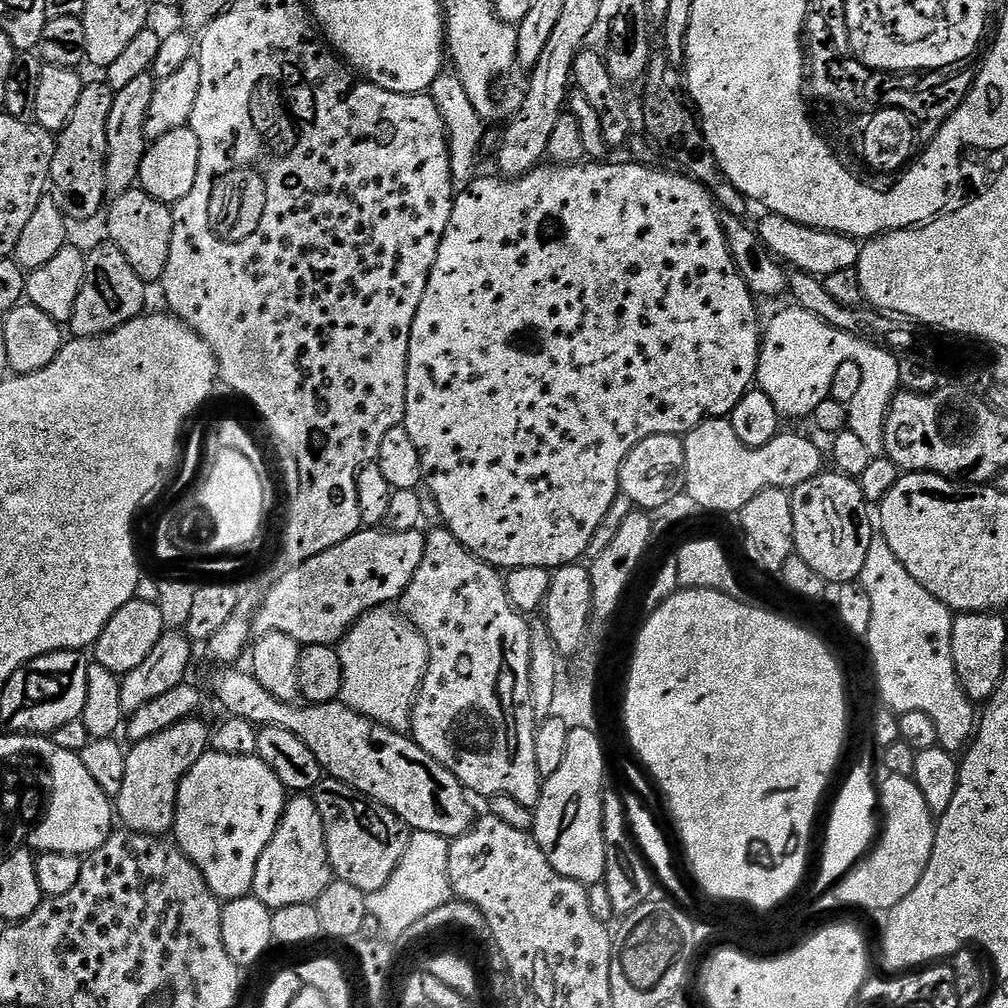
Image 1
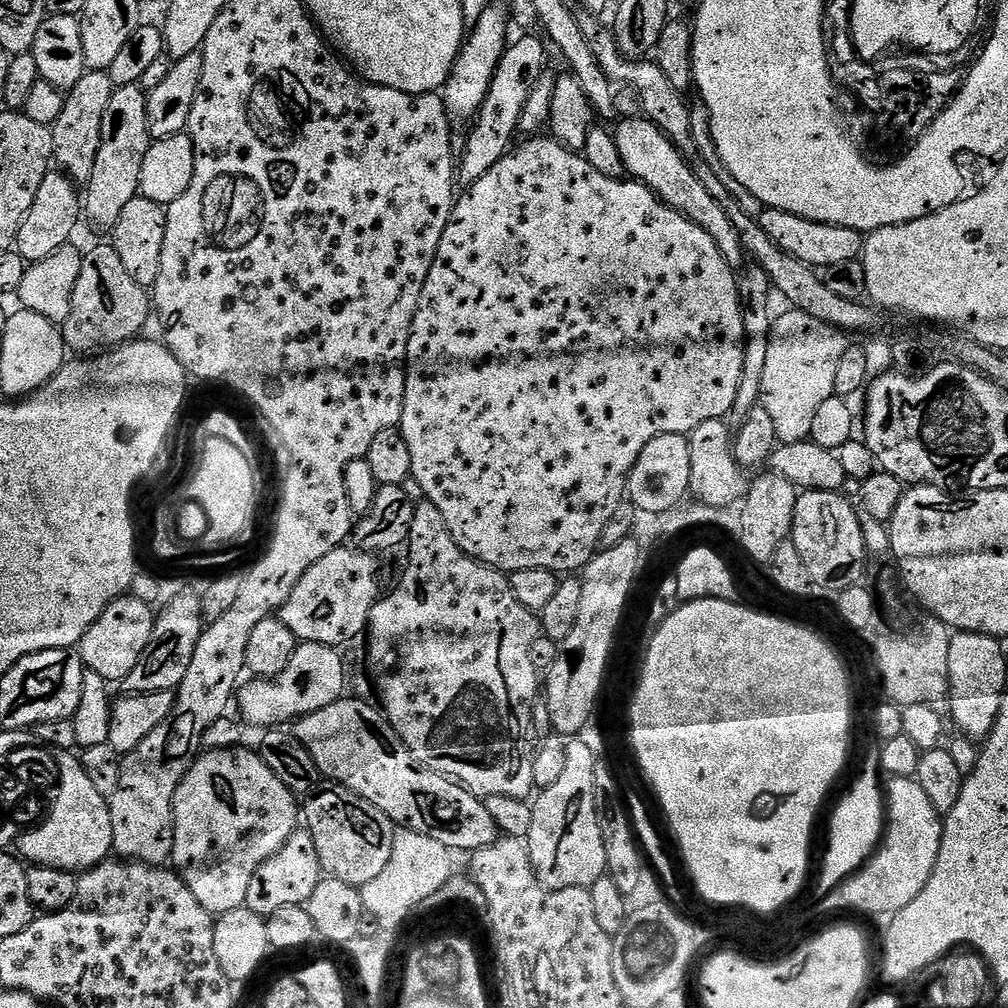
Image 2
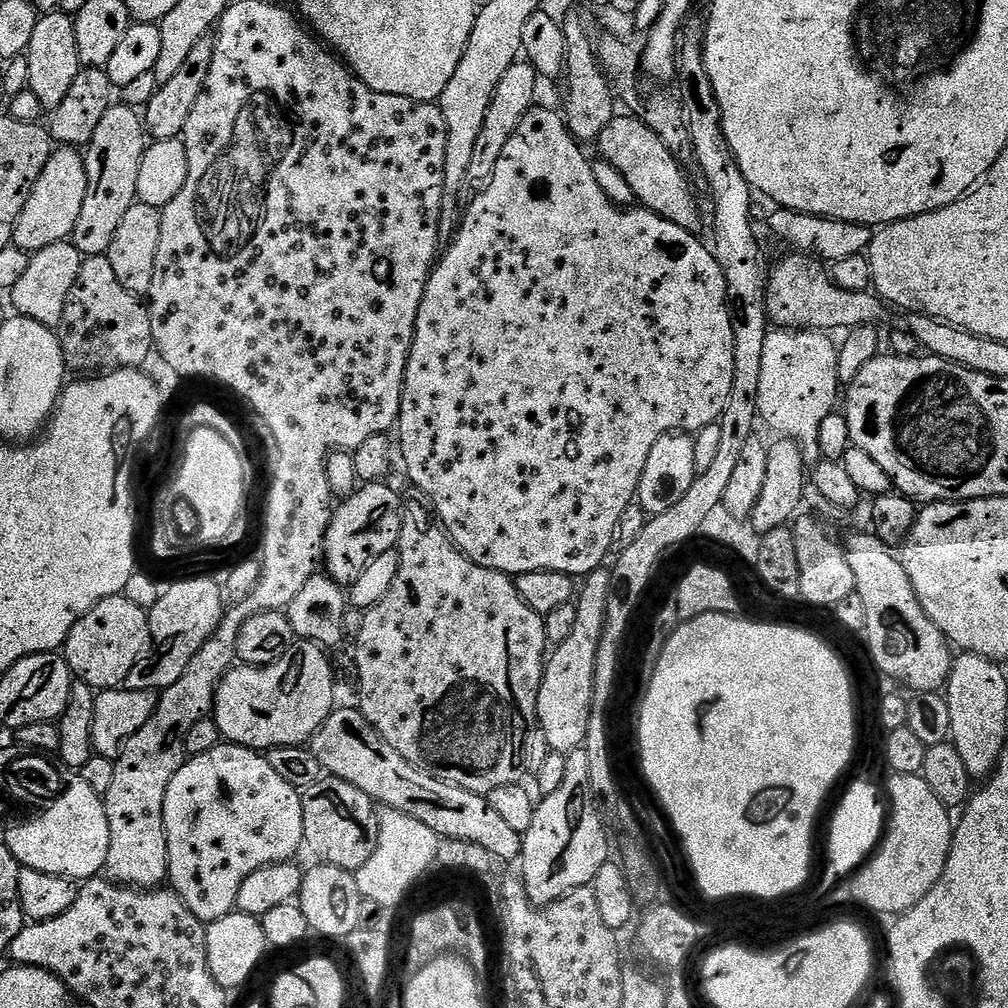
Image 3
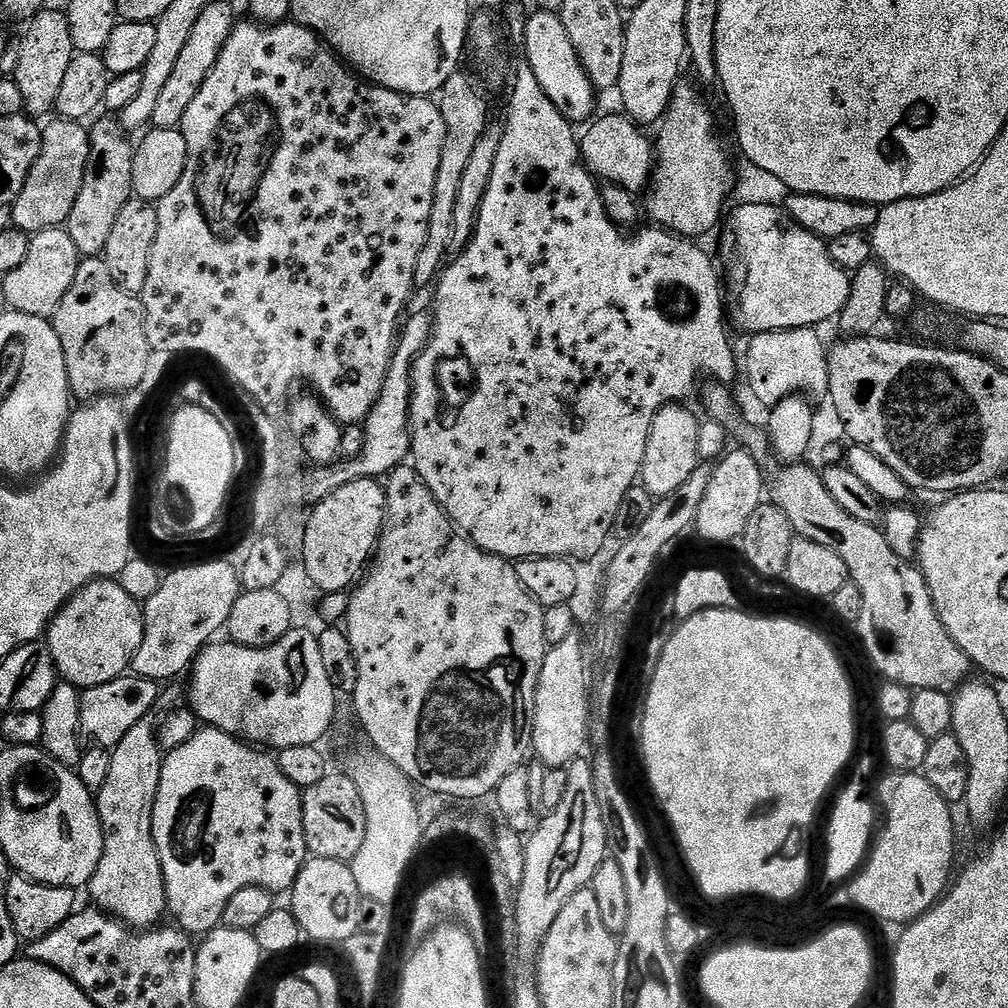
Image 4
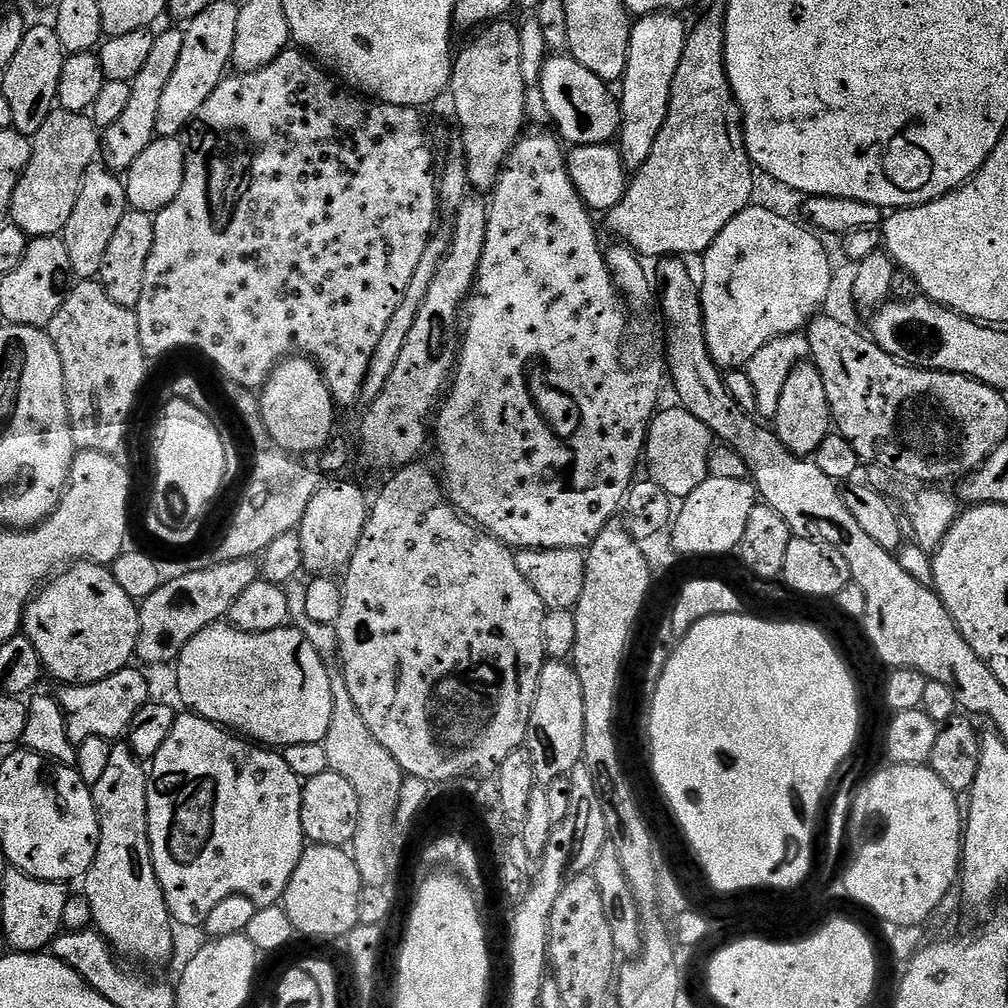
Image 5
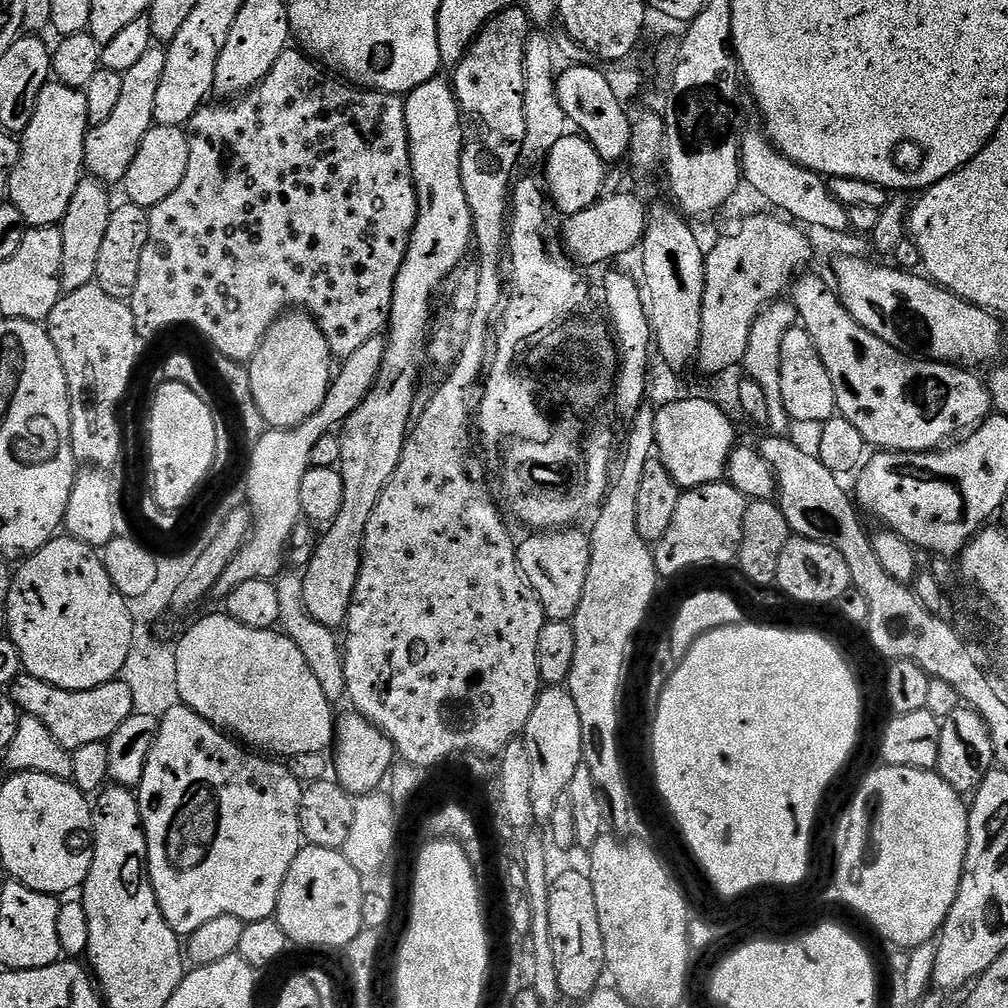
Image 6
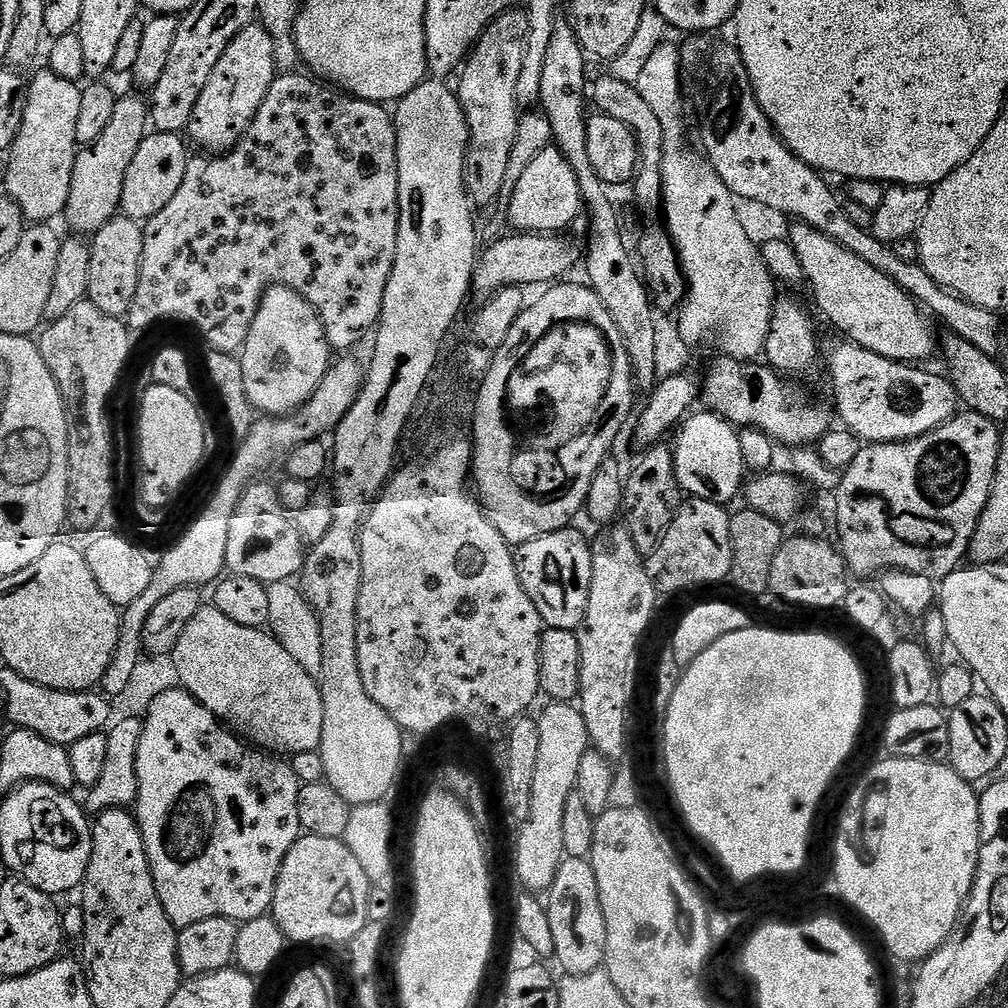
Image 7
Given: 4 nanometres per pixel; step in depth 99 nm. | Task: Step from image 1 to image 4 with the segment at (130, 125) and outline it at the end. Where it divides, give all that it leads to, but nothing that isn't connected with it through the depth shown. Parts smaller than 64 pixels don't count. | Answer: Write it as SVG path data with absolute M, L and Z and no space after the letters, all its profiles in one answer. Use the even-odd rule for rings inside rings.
M108 118L112 120L100 120L97 119L95 123L96 125L91 125L90 135L92 138L92 145L90 146L90 158L86 162L86 174L82 178L82 190L78 190L78 202L74 202L74 210L70 210L70 218L67 222L67 230L70 234L70 238L74 238L74 246L78 246L78 250L80 251L81 257L84 258L96 258L104 253L106 250L106 241L110 238L110 233L114 231L114 221L118 218L118 213L122 210L122 206L126 206L126 202L130 199L133 199L134 193L132 190L132 175L134 174L134 158L136 157L134 151L134 144L131 140L129 133L125 132L123 126L120 124L119 119L116 118Z

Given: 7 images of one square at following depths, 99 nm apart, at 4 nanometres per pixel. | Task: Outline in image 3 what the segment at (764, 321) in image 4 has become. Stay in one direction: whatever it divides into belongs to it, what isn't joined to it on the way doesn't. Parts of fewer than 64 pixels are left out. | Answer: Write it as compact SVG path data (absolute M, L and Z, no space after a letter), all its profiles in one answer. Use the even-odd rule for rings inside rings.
M788 254L785 260L780 260L771 265L768 273L768 290L764 293L768 318L773 325L782 328L795 328L797 330L833 330L844 328L851 330L859 324L873 325L876 320L884 316L885 301L871 291L855 292L849 288L842 288L833 282L829 269L817 257L807 254Z

